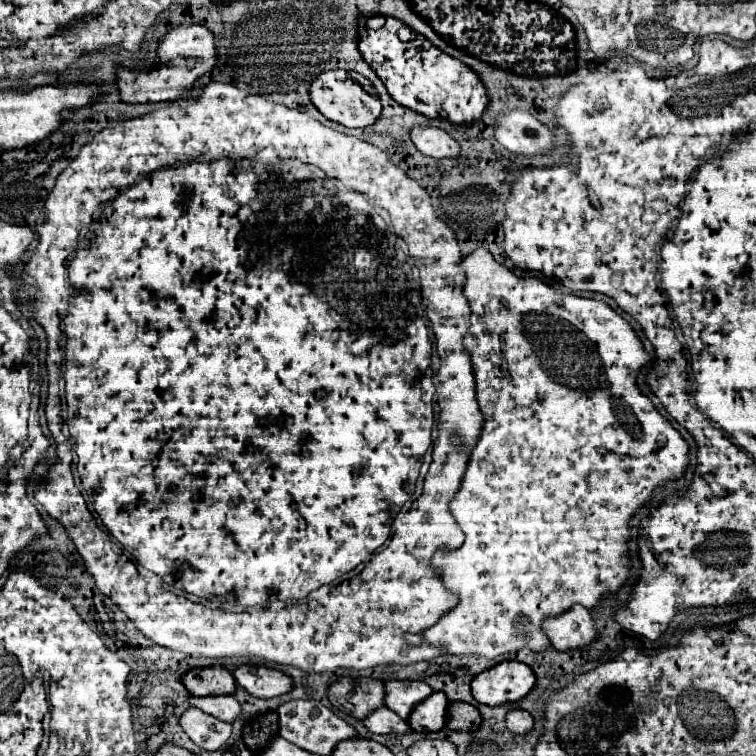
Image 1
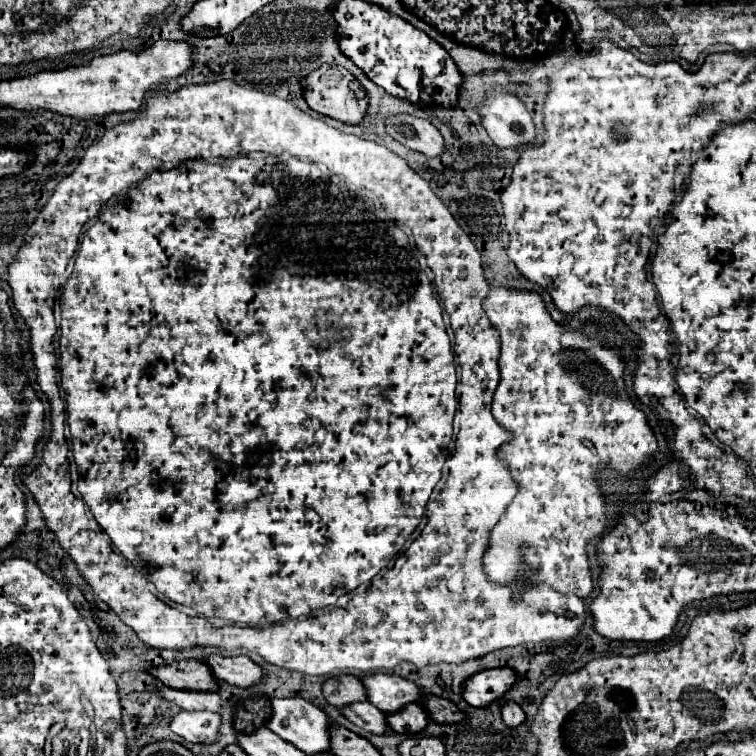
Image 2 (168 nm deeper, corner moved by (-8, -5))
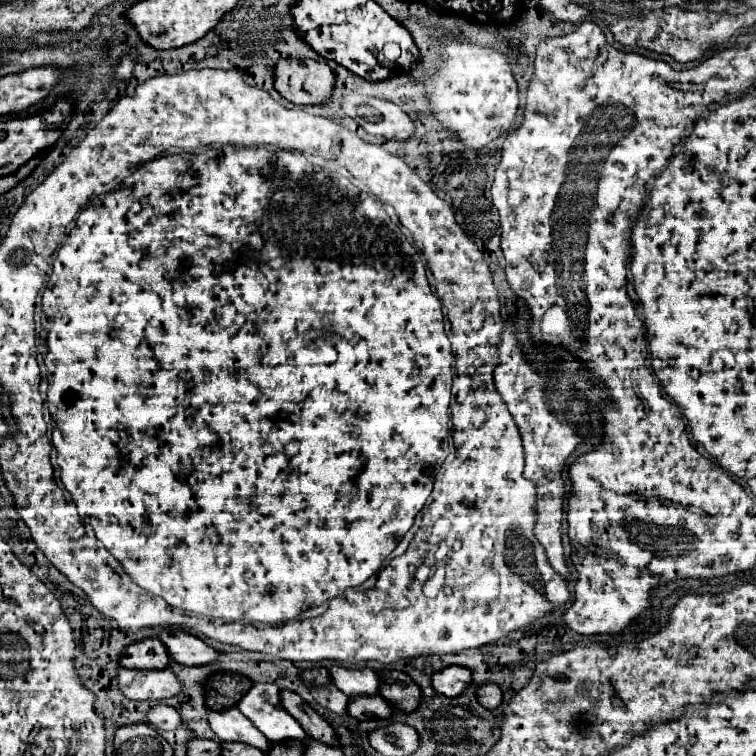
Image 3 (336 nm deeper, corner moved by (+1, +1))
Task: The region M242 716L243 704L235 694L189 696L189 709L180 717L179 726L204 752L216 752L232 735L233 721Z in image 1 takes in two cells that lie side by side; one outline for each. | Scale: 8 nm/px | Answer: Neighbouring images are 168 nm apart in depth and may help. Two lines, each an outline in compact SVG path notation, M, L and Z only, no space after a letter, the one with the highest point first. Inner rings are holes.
M235 694L219 695L216 697L189 696L189 706L231 724L243 716L242 701L236 698Z
M191 706L180 717L179 726L204 752L220 750L233 732L231 723L221 721L221 719L214 718L213 715Z

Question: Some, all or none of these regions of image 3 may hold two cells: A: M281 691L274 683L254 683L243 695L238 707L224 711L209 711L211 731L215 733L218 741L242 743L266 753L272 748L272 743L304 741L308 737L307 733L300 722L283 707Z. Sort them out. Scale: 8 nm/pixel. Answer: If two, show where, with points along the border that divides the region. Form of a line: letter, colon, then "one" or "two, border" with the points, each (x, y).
A: two, border (238, 707), (254, 725), (271, 743)

